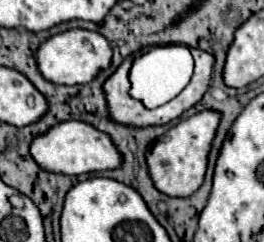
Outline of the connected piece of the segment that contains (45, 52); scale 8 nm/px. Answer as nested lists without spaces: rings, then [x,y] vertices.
[[[69,29],[65,33],[53,35],[37,51],[37,63],[41,73],[45,75],[45,79],[57,85],[89,83],[111,65],[111,59],[113,59],[111,43],[101,33],[87,29]]]

